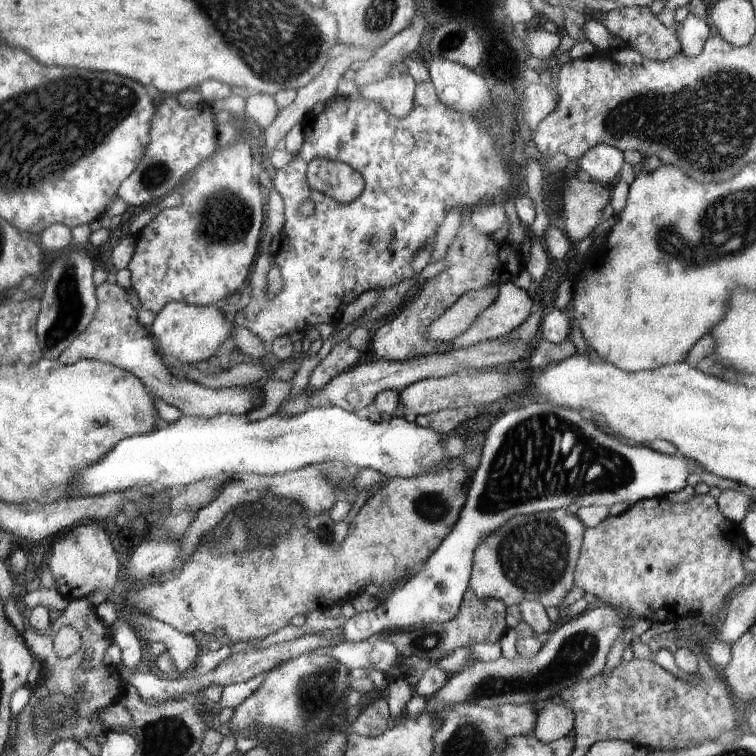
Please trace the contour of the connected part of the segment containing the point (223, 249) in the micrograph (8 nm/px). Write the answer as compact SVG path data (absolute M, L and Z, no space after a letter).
M241 138L234 142L232 146L220 147L216 154L204 160L200 166L195 169L184 181L180 184L179 189L182 192L182 205L178 208L164 209L151 222L136 233L136 250L134 256L130 260L128 270L131 276L131 288L135 290L141 302L141 306L150 312L160 312L166 304L180 302L194 306L210 306L212 304L221 304L231 295L241 292L242 288L247 284L255 258L260 252L260 232L262 224L264 224L264 195L262 194L262 186L260 179L253 174L253 158L251 146L247 139Z

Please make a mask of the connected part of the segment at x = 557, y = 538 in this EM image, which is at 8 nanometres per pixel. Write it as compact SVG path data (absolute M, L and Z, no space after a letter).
M565 508L515 516L496 532L484 536L476 548L469 587L478 600L502 600L506 606L528 600L558 607L575 584L573 574L584 531L584 524Z

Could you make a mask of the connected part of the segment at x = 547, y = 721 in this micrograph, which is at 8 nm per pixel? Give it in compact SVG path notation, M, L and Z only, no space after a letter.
M560 699L546 700L539 709L536 728L532 734L536 740L550 744L573 734L574 712L564 701Z

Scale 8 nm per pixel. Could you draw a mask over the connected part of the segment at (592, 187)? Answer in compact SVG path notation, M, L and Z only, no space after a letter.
M585 177L568 178L564 186L564 228L576 247L603 222L604 208L611 201L610 186Z

